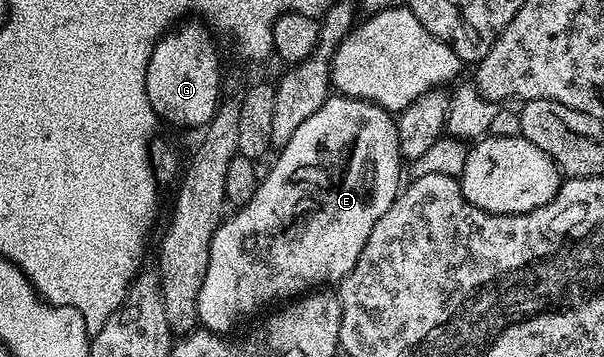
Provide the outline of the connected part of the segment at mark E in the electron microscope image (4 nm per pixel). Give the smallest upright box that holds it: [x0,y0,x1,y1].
[197,96,403,331]

